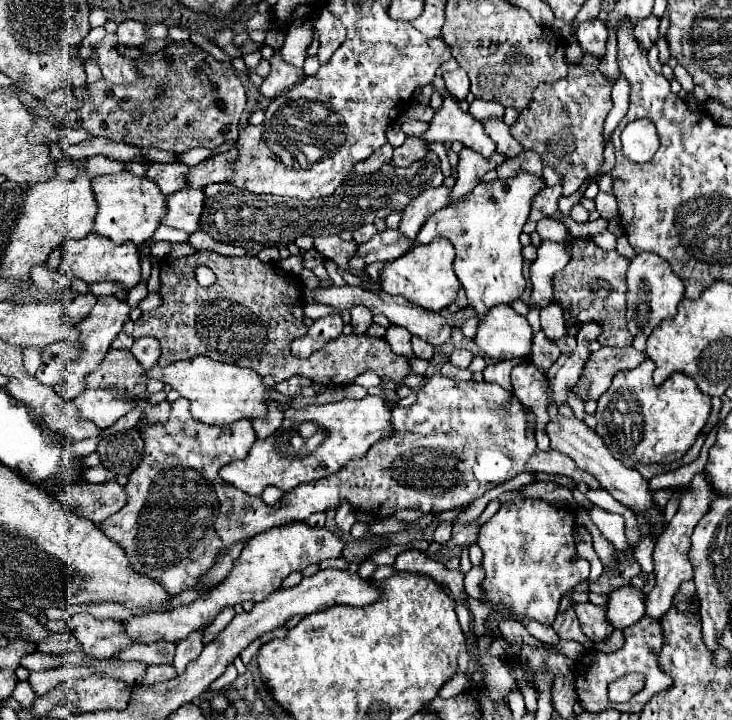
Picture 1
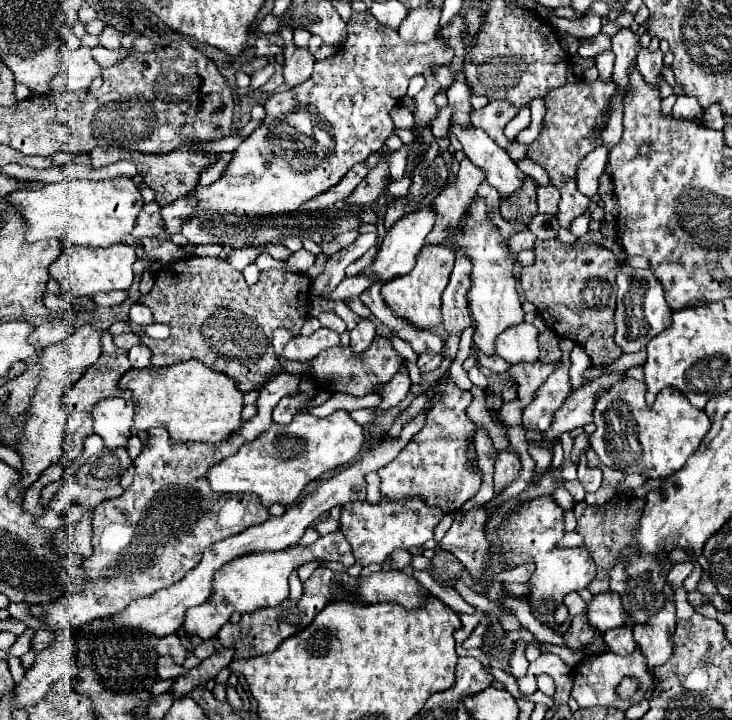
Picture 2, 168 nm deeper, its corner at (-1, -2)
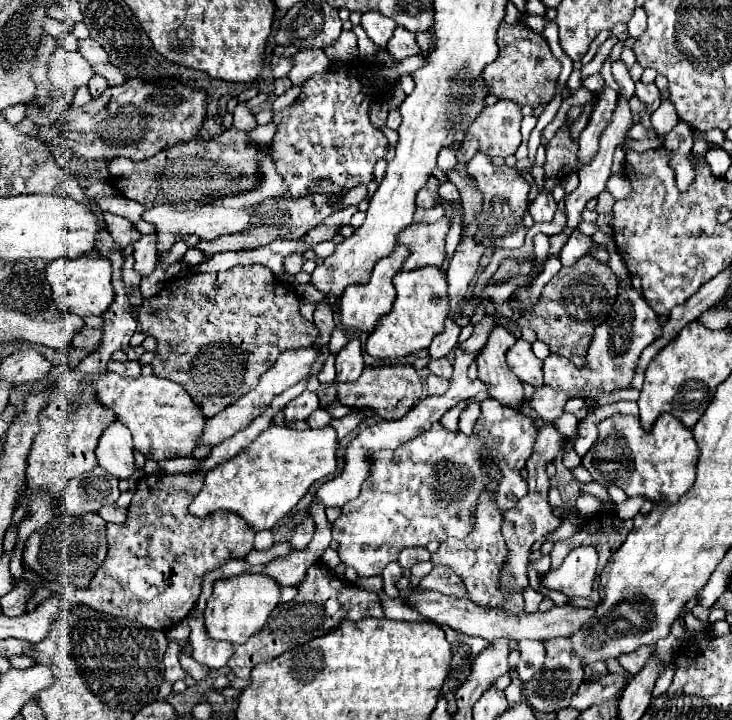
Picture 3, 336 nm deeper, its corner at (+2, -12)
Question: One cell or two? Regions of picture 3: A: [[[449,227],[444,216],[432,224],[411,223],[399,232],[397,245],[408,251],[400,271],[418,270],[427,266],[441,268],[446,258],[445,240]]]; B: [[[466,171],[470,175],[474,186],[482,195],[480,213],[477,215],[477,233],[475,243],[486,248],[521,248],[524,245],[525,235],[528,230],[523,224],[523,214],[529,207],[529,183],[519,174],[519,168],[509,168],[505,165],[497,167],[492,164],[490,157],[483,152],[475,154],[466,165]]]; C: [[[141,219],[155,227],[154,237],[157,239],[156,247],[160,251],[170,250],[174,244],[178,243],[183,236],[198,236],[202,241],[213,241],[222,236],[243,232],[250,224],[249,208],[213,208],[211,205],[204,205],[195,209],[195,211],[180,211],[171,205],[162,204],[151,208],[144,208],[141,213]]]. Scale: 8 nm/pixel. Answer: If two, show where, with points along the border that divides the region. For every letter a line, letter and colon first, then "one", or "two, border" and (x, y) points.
A: one
B: one
C: one

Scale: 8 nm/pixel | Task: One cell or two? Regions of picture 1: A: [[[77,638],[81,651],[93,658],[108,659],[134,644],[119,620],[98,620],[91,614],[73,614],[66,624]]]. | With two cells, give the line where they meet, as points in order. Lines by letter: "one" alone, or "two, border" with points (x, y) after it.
A: one

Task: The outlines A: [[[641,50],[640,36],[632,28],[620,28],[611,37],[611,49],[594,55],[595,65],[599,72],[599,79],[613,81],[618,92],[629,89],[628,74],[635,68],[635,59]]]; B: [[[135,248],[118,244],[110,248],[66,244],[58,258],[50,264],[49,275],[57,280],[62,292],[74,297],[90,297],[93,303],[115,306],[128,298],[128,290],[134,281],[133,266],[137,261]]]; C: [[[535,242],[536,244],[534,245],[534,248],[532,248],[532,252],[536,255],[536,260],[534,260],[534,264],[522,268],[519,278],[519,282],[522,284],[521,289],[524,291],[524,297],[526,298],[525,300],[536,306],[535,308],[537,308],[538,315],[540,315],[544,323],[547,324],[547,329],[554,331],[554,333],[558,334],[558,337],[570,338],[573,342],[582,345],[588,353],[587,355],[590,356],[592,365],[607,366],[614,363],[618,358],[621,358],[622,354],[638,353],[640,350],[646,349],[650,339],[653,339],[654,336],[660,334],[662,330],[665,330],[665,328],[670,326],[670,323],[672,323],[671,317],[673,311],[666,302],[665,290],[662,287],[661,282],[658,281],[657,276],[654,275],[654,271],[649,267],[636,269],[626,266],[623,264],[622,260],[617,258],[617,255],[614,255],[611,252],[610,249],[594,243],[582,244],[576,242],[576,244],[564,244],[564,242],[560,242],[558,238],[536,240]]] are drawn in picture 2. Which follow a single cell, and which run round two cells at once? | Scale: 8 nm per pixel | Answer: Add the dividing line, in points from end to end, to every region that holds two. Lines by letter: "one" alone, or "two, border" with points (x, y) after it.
A: two, border (611, 48), (614, 54), (610, 77), (612, 79)
B: two, border (125, 291), (123, 289), (114, 289), (98, 292), (90, 297)
C: two, border (622, 263), (615, 278), (617, 289), (613, 315), (615, 325), (613, 339), (625, 352)

